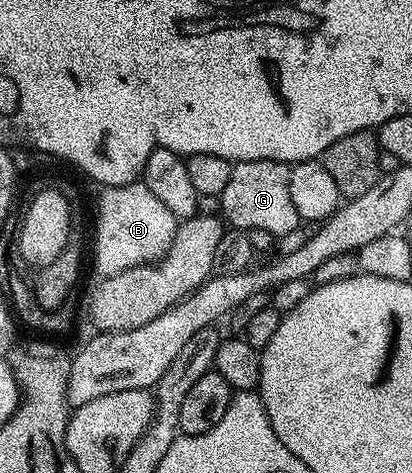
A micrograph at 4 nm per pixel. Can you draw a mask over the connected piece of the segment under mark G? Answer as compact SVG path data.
M244 159L235 162L232 177L228 177L228 186L220 197L221 218L231 228L245 232L261 228L277 237L296 229L300 220L288 190L289 176L290 167L275 159Z

